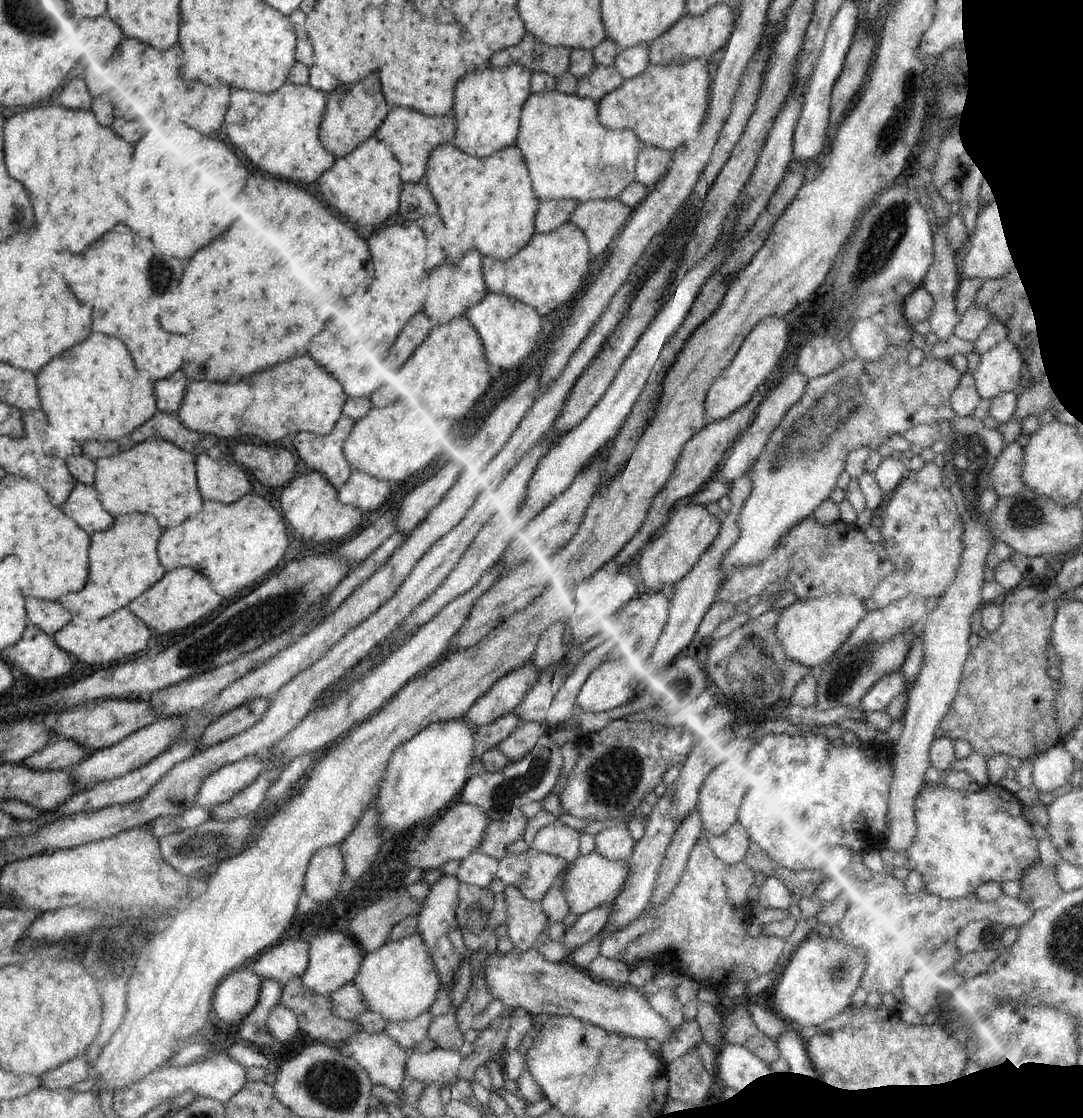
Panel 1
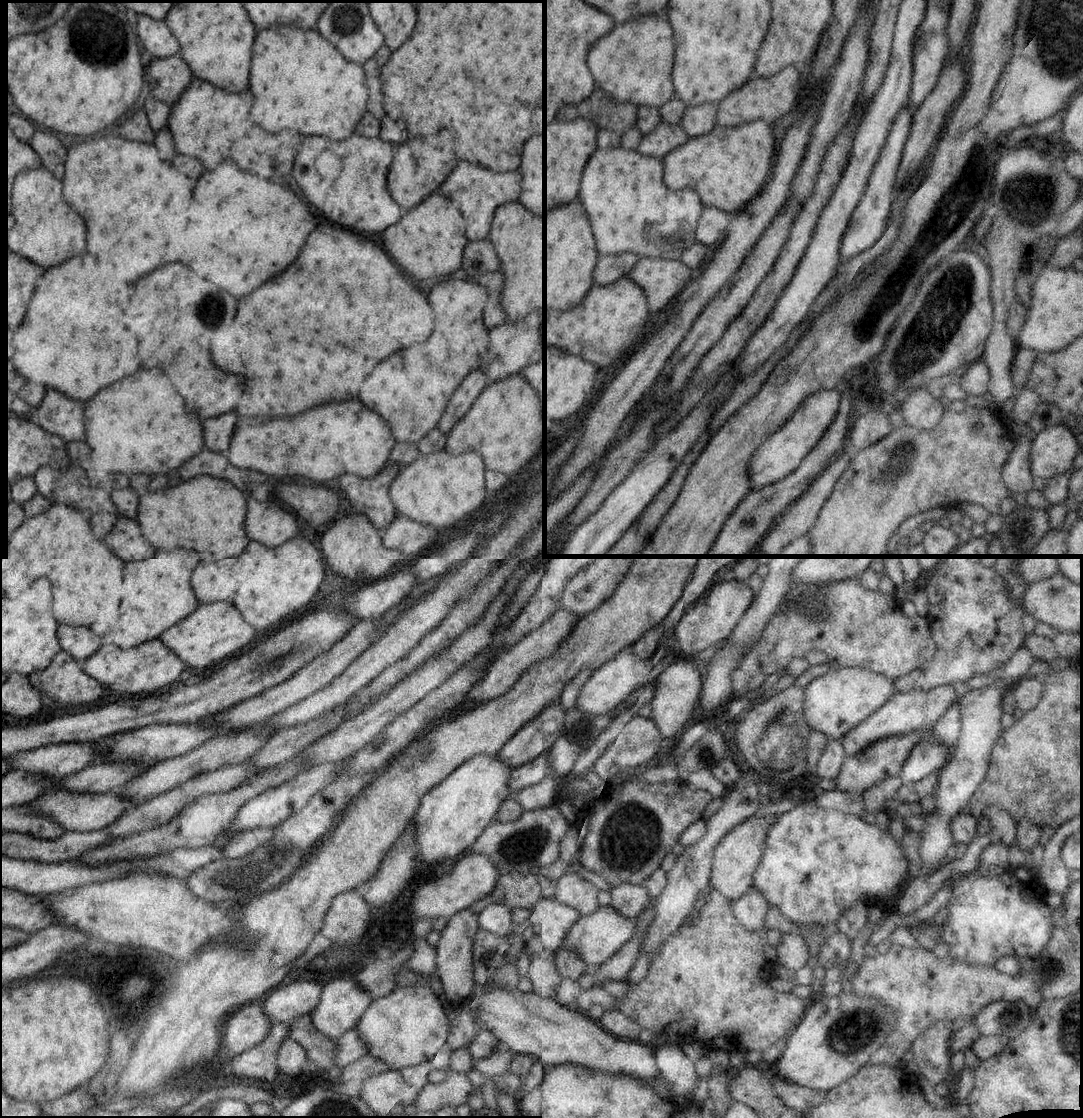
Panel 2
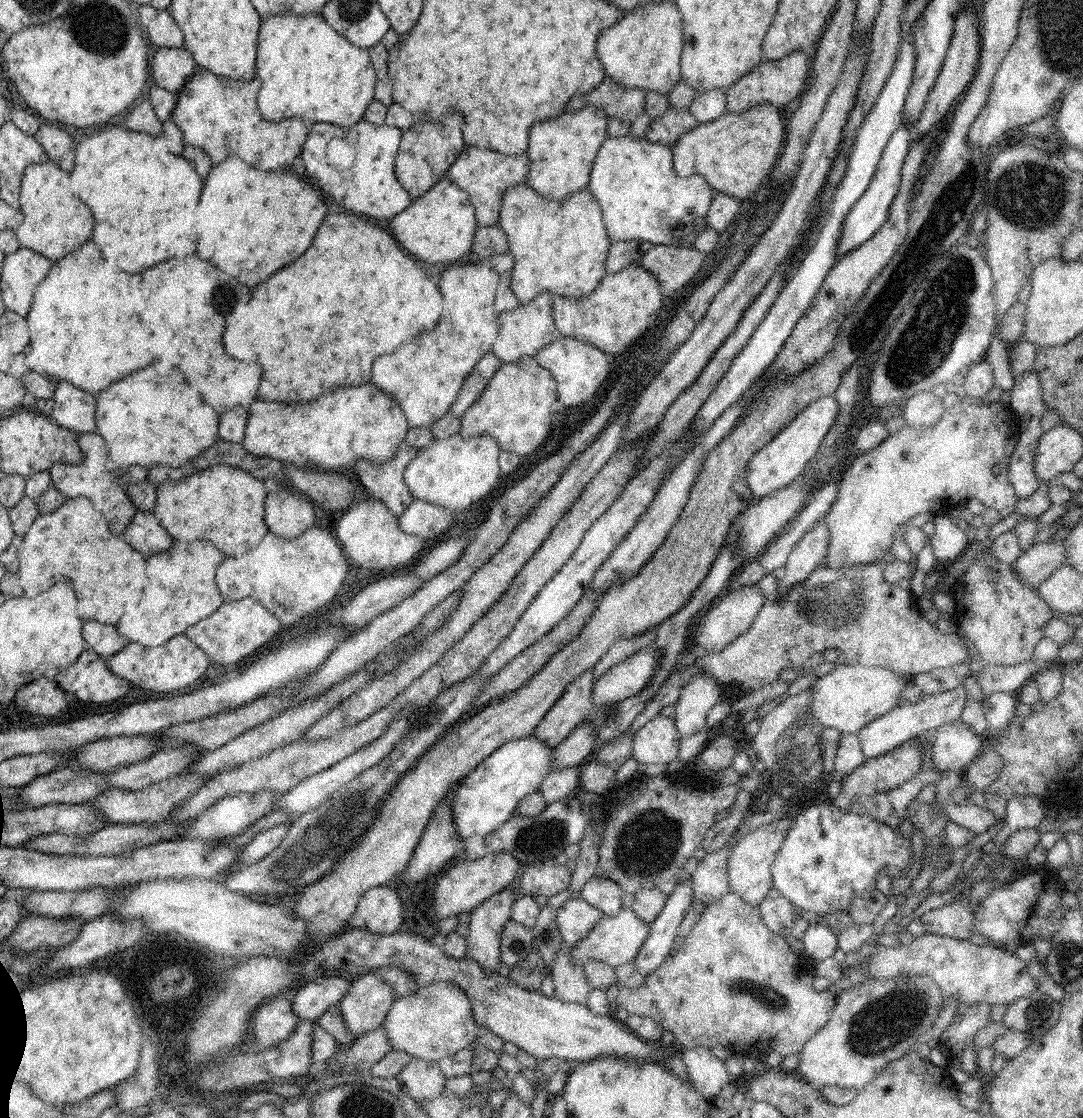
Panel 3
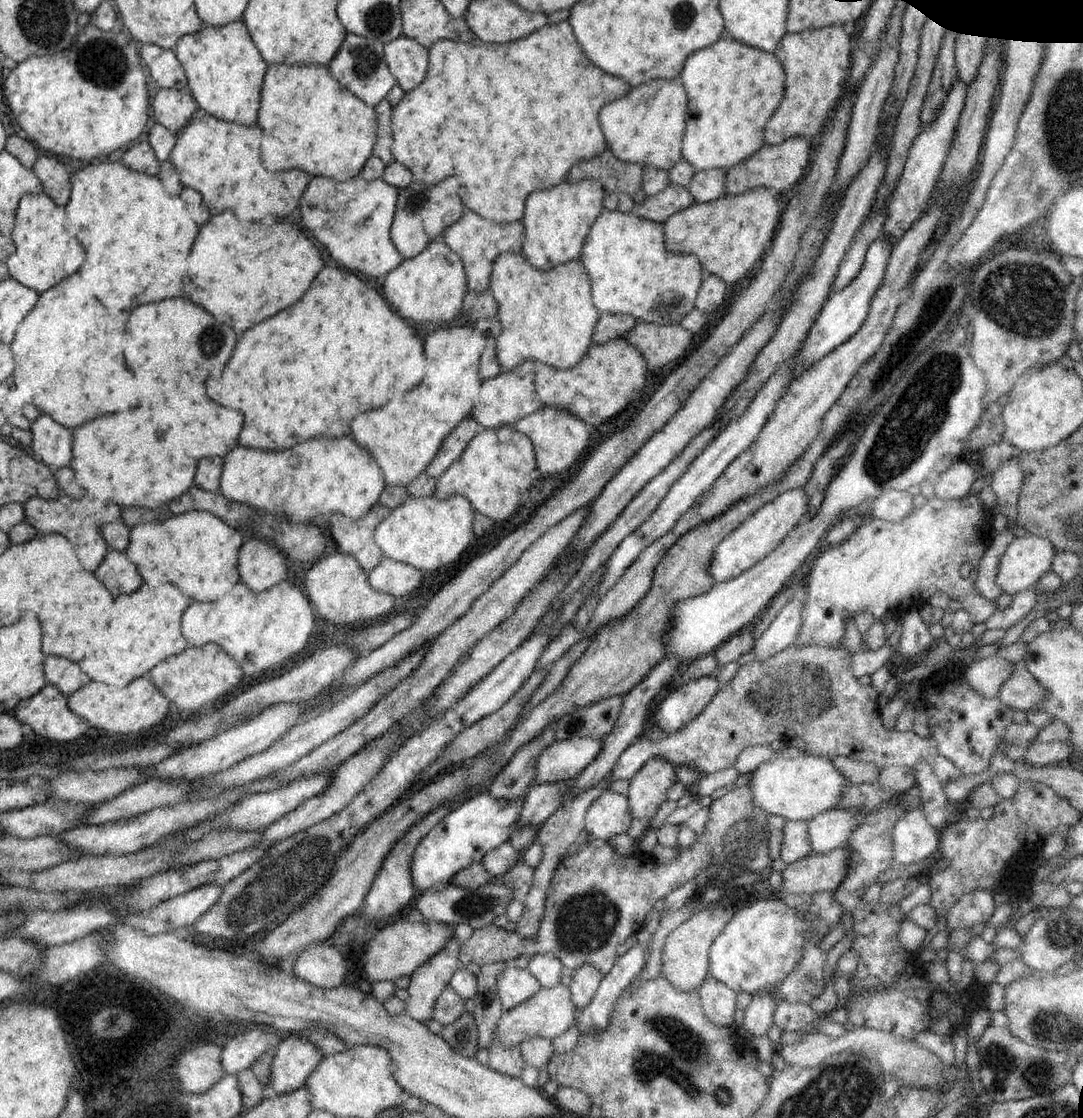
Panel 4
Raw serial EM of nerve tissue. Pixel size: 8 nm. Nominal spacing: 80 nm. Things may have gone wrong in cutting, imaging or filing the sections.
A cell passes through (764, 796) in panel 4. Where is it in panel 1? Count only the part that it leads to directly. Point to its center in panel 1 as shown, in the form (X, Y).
(810, 631)

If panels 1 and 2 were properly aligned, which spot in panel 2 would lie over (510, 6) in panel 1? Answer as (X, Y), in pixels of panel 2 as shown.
(582, 61)

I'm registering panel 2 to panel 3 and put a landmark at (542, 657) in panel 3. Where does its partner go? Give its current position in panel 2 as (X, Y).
(515, 668)

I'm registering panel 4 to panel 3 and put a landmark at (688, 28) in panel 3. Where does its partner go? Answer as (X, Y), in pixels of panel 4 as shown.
(694, 109)

